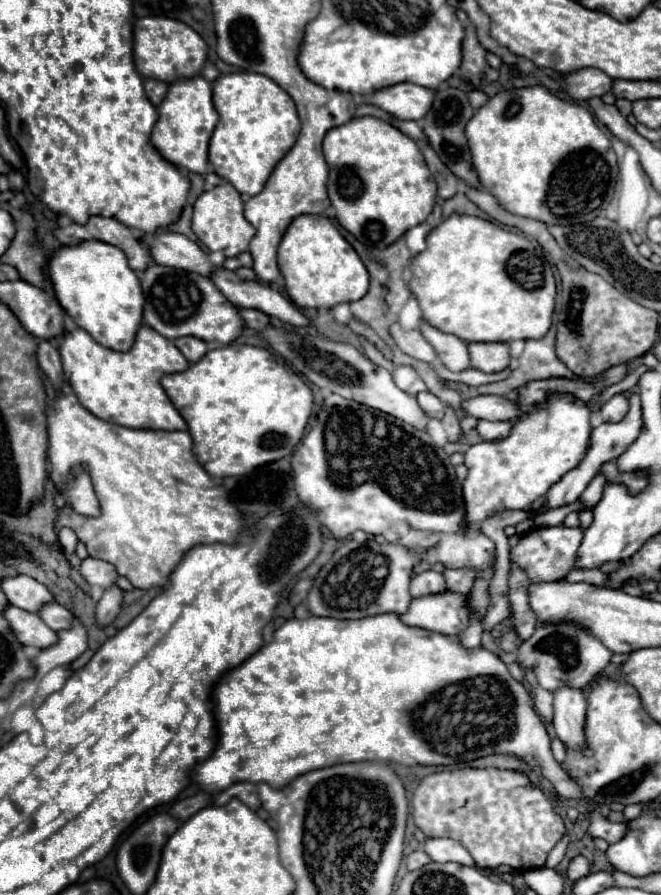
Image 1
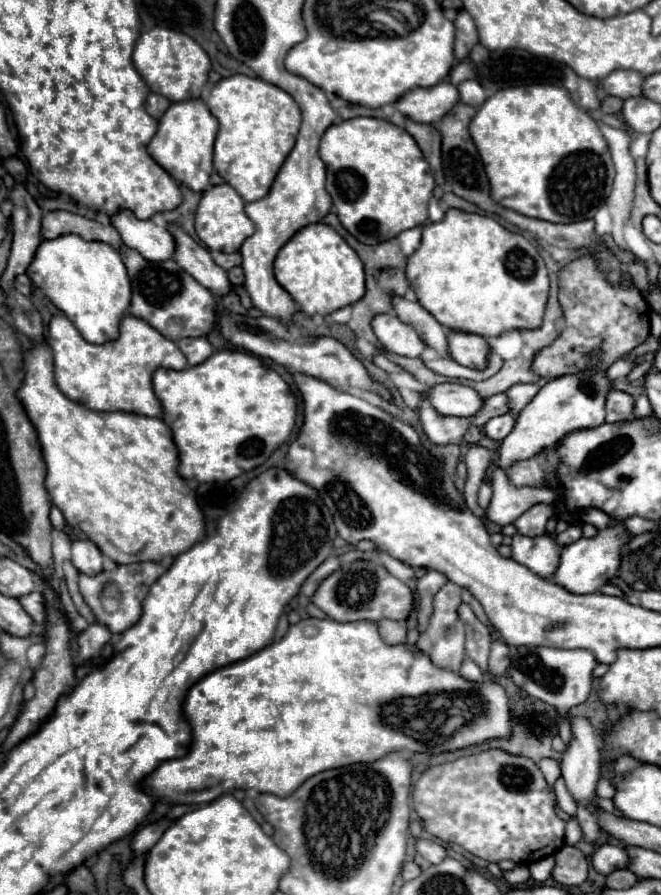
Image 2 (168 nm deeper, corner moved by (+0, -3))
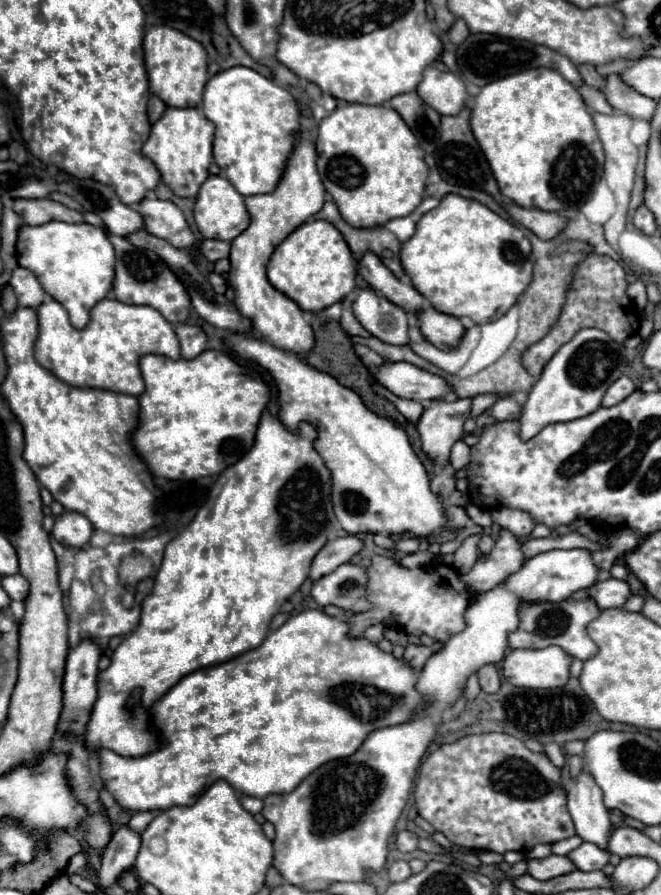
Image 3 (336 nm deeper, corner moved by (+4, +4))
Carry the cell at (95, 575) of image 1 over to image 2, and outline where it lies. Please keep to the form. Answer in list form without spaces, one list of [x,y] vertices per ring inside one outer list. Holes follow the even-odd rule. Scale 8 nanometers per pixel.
[[[91,539],[71,541],[71,563],[85,575],[97,575],[103,569],[103,553]]]

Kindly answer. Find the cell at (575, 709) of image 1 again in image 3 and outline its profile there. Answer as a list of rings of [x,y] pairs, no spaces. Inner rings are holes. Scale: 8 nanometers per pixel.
[[[581,770],[571,778],[567,788],[567,808],[575,824],[577,836],[585,842],[593,842],[601,848],[607,848],[609,840],[609,810],[603,804],[603,792],[587,770]]]

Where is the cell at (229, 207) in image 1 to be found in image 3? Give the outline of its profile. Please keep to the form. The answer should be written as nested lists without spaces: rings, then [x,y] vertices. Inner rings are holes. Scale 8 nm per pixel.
[[[209,176],[203,182],[195,202],[195,224],[203,238],[217,238],[225,242],[235,240],[249,226],[249,214],[245,210],[243,196],[229,184],[225,176]]]

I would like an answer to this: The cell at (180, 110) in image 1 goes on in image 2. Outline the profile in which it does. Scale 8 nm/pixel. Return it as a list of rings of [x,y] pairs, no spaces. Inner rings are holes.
[[[201,99],[171,103],[159,121],[159,129],[147,145],[147,151],[179,185],[185,185],[195,193],[203,193],[209,185],[209,175],[213,173],[213,141],[217,129],[217,119]]]

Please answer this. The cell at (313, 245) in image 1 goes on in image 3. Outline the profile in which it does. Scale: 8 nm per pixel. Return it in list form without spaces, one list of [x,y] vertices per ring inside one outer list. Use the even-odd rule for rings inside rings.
[[[313,220],[313,222],[301,224],[295,232],[291,232],[275,248],[275,252],[273,252],[273,256],[271,256],[269,264],[267,264],[267,278],[277,290],[281,290],[285,296],[295,300],[301,310],[321,312],[321,310],[329,308],[331,304],[339,302],[341,298],[345,298],[349,292],[355,290],[357,268],[355,268],[355,260],[351,256],[351,250],[347,248],[347,242],[343,240],[341,232],[333,224],[327,224],[325,220]]]

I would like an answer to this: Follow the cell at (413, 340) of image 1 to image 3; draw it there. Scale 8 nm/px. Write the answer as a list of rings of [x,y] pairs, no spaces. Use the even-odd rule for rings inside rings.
[[[371,288],[359,290],[353,302],[353,312],[371,336],[393,346],[403,346],[409,342],[407,312],[391,304],[375,290]]]

